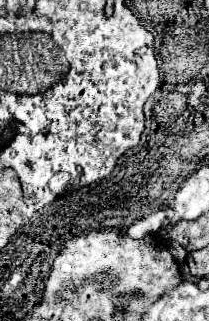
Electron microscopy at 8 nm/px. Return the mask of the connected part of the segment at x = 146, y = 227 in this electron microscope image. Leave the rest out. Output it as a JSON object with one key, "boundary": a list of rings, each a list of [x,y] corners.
{"boundary":[[[165,211],[151,213],[151,215],[139,219],[137,223],[133,223],[133,225],[127,229],[127,235],[129,235],[131,239],[143,239],[143,237],[147,237],[147,235],[155,235],[155,233],[159,233],[163,221],[165,221]]]}

